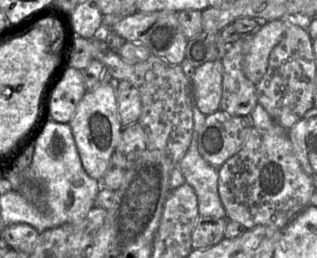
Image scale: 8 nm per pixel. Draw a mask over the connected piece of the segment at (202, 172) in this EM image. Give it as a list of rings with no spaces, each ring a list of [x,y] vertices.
[[[193,104],[193,132],[190,145],[176,167],[185,183],[195,191],[199,216],[226,219],[226,211],[218,194],[218,169],[209,165],[199,154],[197,138],[206,115]]]

